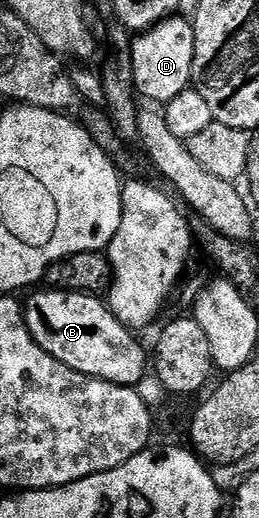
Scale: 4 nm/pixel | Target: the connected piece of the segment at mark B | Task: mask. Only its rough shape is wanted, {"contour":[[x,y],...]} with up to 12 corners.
{"contour":[[33,291],[34,342],[58,362],[135,386],[150,356],[99,295]]}

